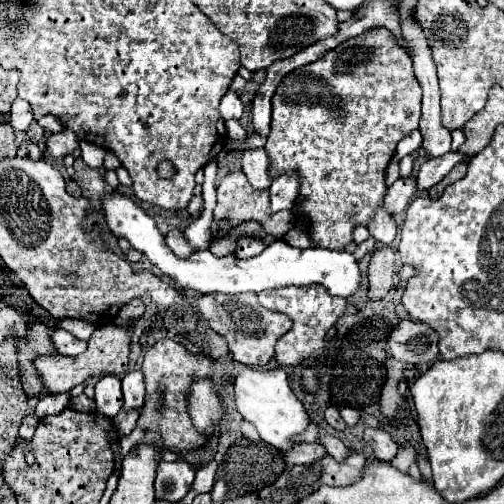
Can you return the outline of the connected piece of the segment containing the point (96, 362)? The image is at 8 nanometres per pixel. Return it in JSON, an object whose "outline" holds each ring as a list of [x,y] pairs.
{"outline":[[[100,325],[90,341],[88,349],[82,355],[40,355],[34,359],[34,367],[40,373],[40,379],[44,383],[46,393],[66,393],[72,387],[84,383],[92,375],[124,375],[128,371],[128,347],[130,347],[130,327],[118,327],[118,325]]]}

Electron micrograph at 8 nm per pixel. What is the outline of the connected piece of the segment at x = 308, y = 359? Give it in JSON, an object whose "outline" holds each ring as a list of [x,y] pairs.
{"outline":[[[320,285],[310,287],[284,287],[258,293],[258,301],[262,307],[270,311],[284,313],[292,319],[290,331],[286,331],[276,341],[276,363],[282,367],[296,367],[296,365],[312,365],[318,363],[326,353],[326,333],[338,323],[338,319],[346,313],[348,301],[342,297],[330,295]]]}

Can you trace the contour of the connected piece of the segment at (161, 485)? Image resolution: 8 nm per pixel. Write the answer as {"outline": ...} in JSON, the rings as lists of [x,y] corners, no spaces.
{"outline":[[[182,457],[170,463],[162,461],[158,465],[156,483],[154,483],[156,499],[180,501],[192,489],[194,477],[196,477],[196,469]]]}

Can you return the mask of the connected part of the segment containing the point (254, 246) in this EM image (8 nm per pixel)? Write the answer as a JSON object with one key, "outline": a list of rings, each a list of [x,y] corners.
{"outline":[[[240,237],[234,255],[238,259],[248,259],[248,257],[258,255],[258,251],[262,251],[262,249],[264,249],[264,243],[258,237]]]}

